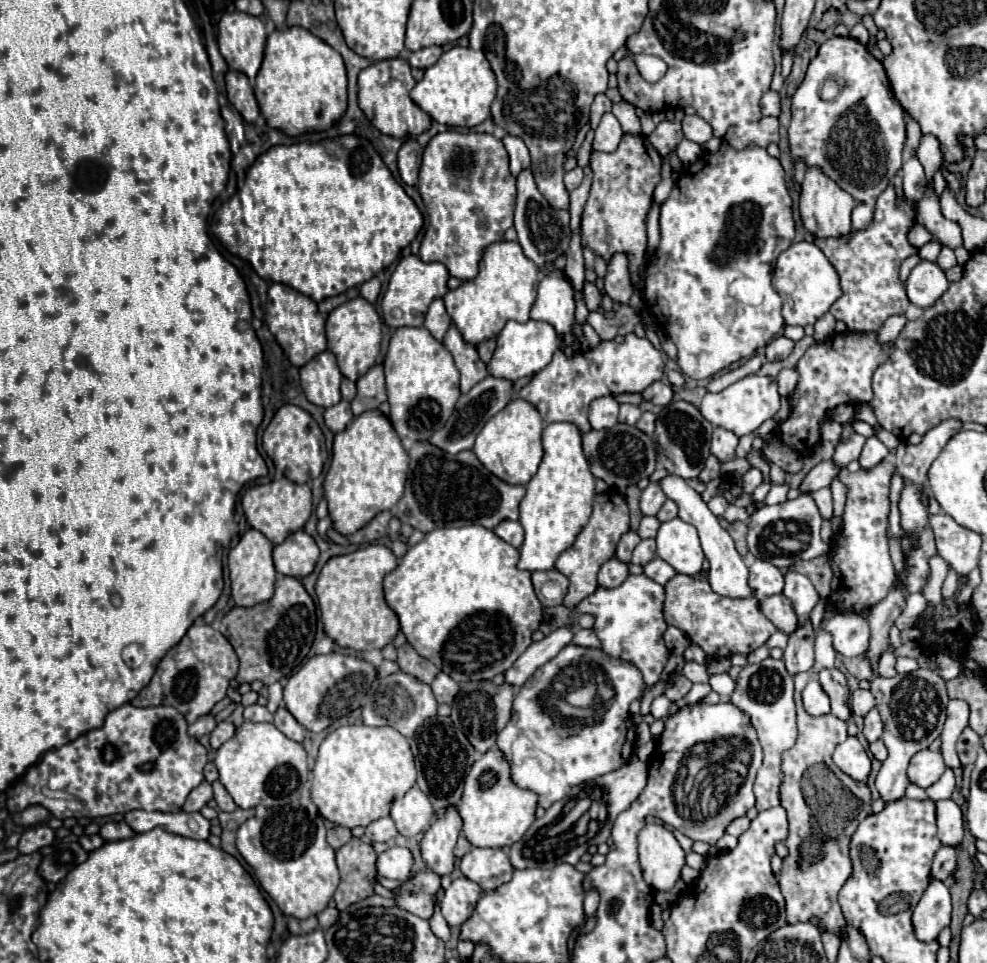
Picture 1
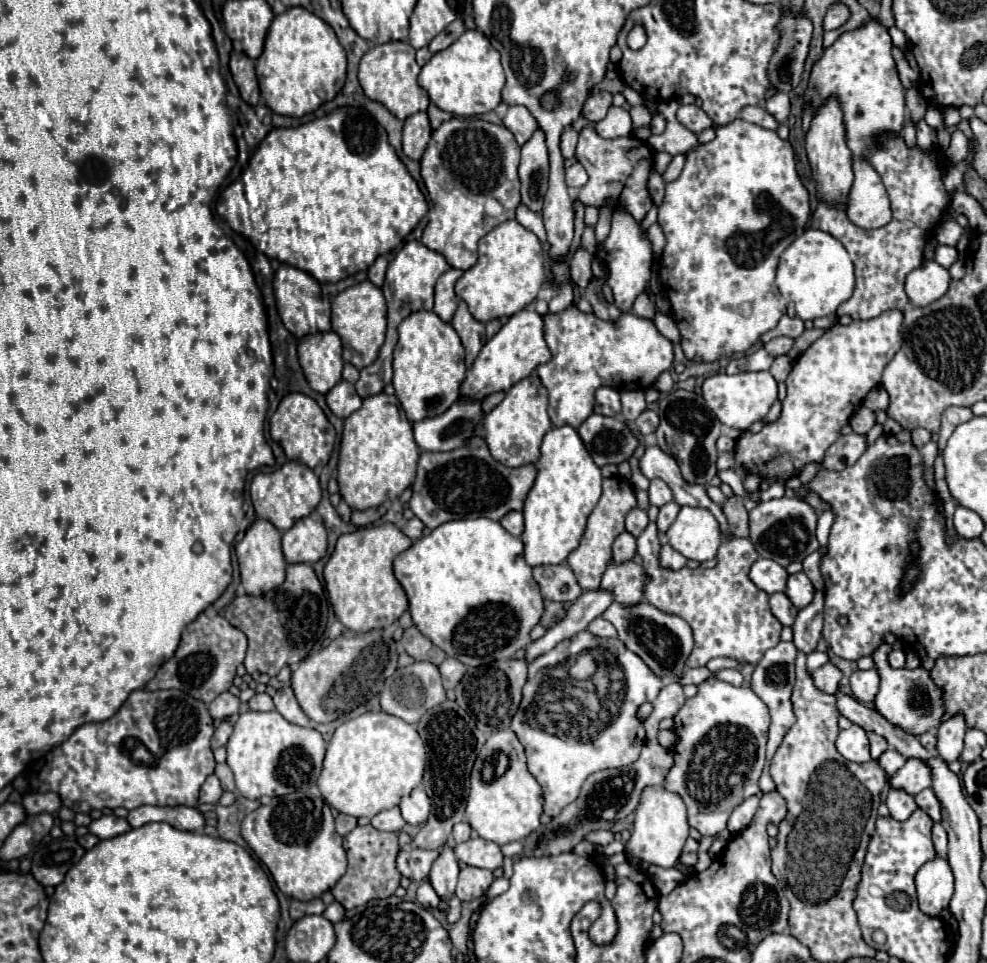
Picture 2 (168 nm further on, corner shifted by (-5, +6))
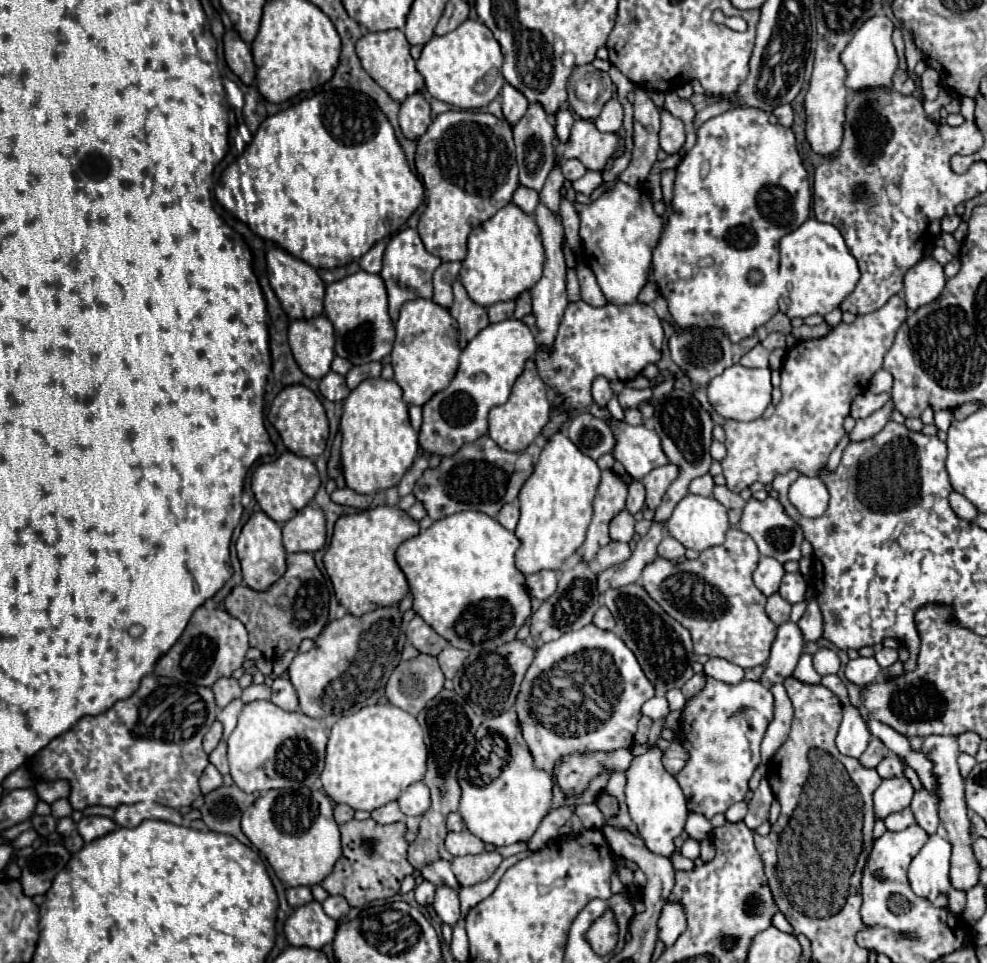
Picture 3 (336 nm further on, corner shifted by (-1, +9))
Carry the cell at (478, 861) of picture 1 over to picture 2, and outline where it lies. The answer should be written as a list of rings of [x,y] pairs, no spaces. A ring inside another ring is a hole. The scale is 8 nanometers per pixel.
[[[471,838],[463,844],[455,846],[455,856],[459,862],[483,870],[495,870],[503,866],[501,846],[495,842],[487,842],[483,838]]]

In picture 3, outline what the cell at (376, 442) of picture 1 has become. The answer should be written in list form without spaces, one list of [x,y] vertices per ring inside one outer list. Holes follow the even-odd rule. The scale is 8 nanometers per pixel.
[[[365,379],[345,399],[341,417],[341,463],[347,485],[359,493],[395,487],[417,457],[417,431],[411,427],[403,391],[393,379]]]

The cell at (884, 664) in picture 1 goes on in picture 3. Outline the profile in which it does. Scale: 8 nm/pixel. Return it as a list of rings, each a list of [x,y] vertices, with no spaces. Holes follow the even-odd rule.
[[[883,647],[879,653],[875,653],[875,659],[877,659],[877,663],[879,663],[883,669],[887,669],[887,667],[891,667],[891,665],[897,661],[897,649]]]

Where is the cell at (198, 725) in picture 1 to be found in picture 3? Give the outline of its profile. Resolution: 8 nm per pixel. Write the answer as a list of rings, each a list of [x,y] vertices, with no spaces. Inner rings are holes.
[[[221,677],[213,683],[211,689],[215,693],[215,699],[217,699],[219,707],[225,707],[231,699],[241,695],[241,687],[239,687],[239,681],[235,677]]]

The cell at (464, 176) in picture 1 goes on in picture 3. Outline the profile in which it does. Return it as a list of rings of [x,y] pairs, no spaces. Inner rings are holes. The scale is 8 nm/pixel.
[[[445,111],[437,115],[429,129],[419,137],[415,165],[427,191],[427,205],[417,225],[425,249],[431,251],[431,255],[439,255],[441,261],[463,261],[467,255],[467,237],[471,229],[505,207],[511,201],[515,187],[519,187],[511,125],[491,113]]]

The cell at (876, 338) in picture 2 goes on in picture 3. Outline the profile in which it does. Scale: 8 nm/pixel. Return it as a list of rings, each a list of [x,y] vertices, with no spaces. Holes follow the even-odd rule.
[[[893,295],[881,309],[859,315],[853,323],[839,323],[833,327],[833,331],[823,339],[811,339],[811,341],[797,341],[785,357],[785,363],[781,367],[781,393],[783,399],[777,403],[775,413],[769,419],[755,419],[749,423],[725,419],[725,447],[727,455],[721,461],[723,475],[727,479],[727,487],[735,493],[741,493],[745,487],[749,487],[755,481],[771,483],[775,475],[787,473],[791,469],[797,469],[799,473],[807,477],[817,477],[821,469],[827,465],[827,459],[831,451],[837,447],[841,437],[845,435],[843,419],[849,415],[851,401],[855,395],[867,391],[871,377],[881,369],[883,357],[893,345],[895,333],[901,327],[901,323],[907,319],[907,305],[899,295]]]

